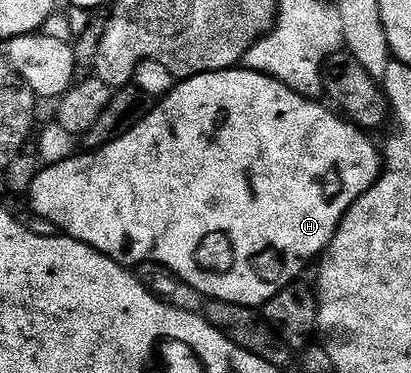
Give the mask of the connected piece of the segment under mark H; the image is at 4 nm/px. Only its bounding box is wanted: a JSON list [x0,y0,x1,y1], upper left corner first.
[29,69,381,309]

